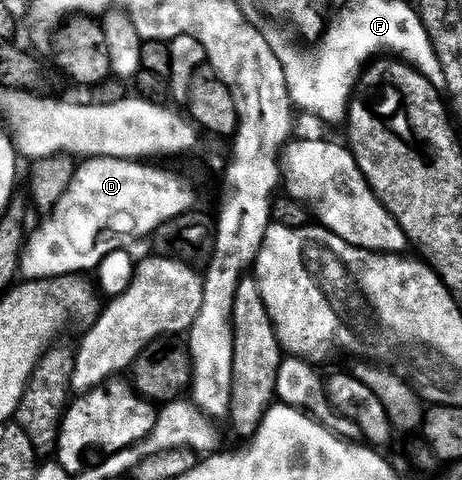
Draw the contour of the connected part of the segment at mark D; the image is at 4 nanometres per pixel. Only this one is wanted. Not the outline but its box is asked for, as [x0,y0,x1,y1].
[20,156,146,280]

